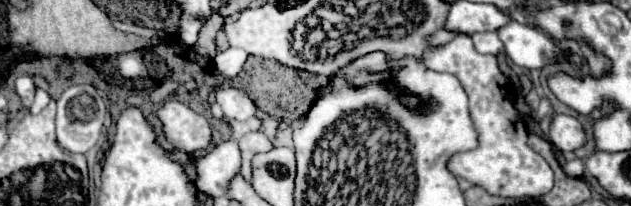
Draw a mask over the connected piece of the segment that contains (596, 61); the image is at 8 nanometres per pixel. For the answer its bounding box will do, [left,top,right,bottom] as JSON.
[580,41,610,77]

